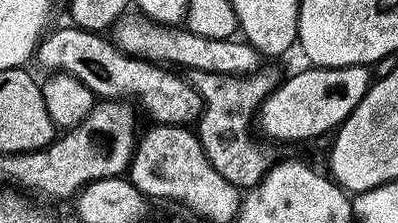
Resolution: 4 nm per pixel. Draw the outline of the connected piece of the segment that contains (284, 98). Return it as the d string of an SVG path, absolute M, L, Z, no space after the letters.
M310 65L309 70L301 70L298 74L293 74L289 79L282 81L279 85L269 93L268 97L265 98L265 102L261 106L259 111L259 130L262 135L266 134L264 137L266 139L274 138L277 142L305 142L308 138L321 138L326 134L326 136L332 135L334 130L338 128L346 119L349 118L351 112L358 106L359 102L362 100L363 96L369 90L373 83L372 71L365 66L314 66Z

